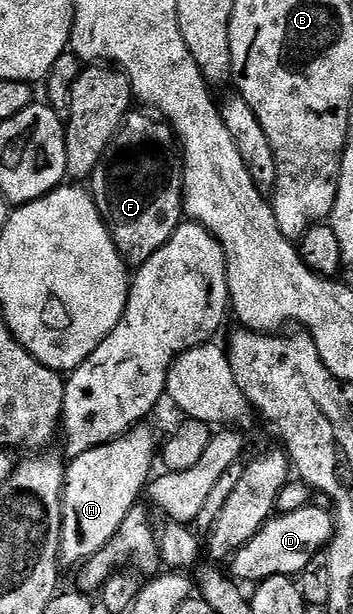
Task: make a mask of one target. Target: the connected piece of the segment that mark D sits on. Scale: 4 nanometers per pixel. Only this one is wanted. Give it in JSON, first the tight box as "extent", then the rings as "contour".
{"extent":[232,505,337,583],"contour":[[[308,505],[293,513],[276,514],[266,521],[257,534],[234,554],[232,576],[239,581],[249,579],[260,583],[273,576],[298,576],[312,565],[315,554],[322,552],[331,542],[337,528],[330,510]]]}

